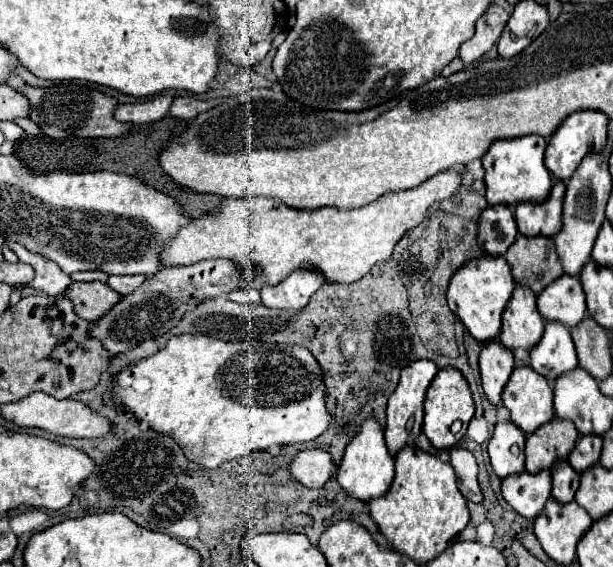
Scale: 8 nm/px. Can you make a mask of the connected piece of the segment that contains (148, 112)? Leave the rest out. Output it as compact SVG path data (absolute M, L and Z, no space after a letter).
M160 94L160 96L146 100L146 102L116 106L114 118L124 124L152 124L168 114L170 104L172 104L172 96Z

